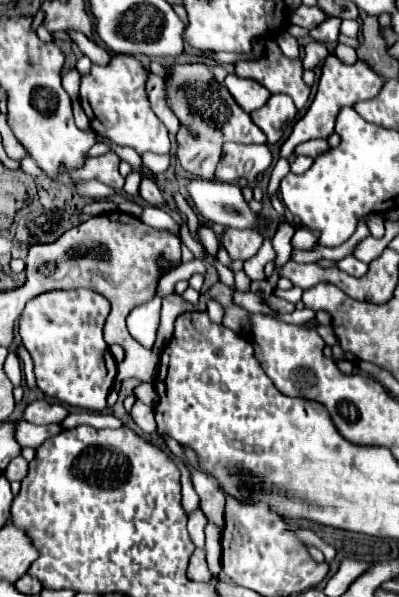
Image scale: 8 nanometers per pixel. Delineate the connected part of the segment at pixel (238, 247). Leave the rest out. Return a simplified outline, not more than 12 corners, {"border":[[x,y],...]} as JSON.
{"border":[[225,230],[231,260],[249,260],[259,250],[257,230]]}

